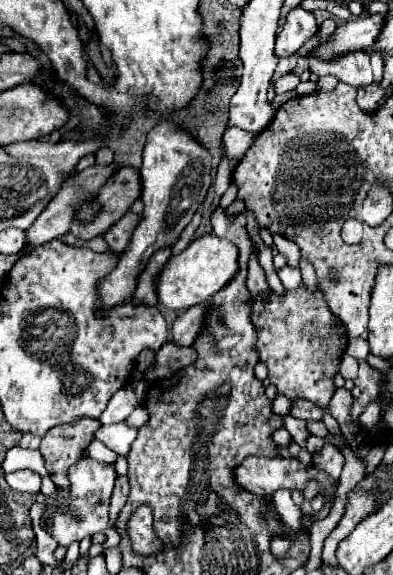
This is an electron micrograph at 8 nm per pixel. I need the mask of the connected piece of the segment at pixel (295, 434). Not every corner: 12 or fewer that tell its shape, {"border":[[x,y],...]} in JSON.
{"border":[[284,418],[284,426],[298,446],[310,436],[304,420]]}

